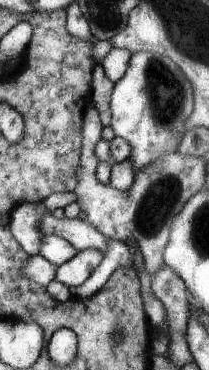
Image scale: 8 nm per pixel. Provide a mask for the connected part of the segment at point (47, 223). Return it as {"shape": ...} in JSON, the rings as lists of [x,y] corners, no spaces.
{"shape":[[[48,213],[42,218],[38,226],[40,231],[39,236],[56,235],[74,245],[77,252],[91,248],[103,253],[108,246],[106,236],[100,234],[99,230],[89,224],[86,218],[63,217],[55,219]]]}

